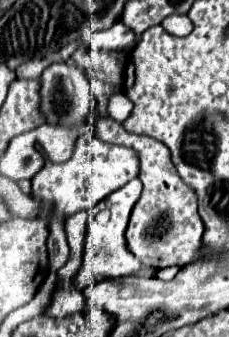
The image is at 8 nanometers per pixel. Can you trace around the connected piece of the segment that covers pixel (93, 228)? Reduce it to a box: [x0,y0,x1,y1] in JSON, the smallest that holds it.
[75,179,141,289]

